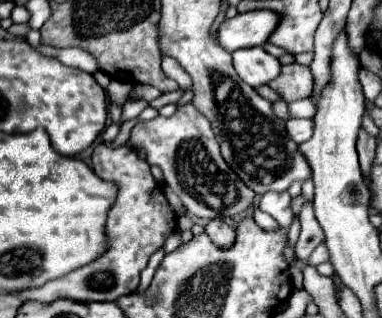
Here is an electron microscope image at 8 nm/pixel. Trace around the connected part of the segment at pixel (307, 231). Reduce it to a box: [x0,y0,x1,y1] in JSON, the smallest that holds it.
[295,203,323,261]

